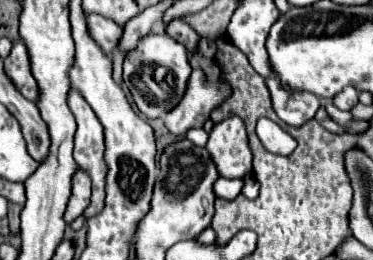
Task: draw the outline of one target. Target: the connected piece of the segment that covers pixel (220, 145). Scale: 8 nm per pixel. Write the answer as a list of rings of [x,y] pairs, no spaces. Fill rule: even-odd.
[[[232,116],[214,124],[206,150],[214,156],[224,178],[252,174],[252,152],[245,124],[239,117]]]

